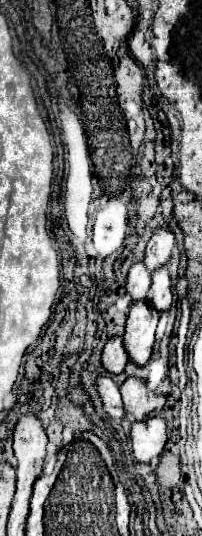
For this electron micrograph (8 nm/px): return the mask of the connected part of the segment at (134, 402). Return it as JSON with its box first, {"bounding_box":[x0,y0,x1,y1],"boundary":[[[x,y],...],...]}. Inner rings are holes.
{"bounding_box":[120,376,166,420],"boundary":[[[128,376],[126,382],[120,386],[120,392],[122,392],[126,412],[134,420],[144,420],[144,418],[156,416],[166,404],[166,396],[150,390],[146,386],[146,380],[142,380],[142,378]]]}

